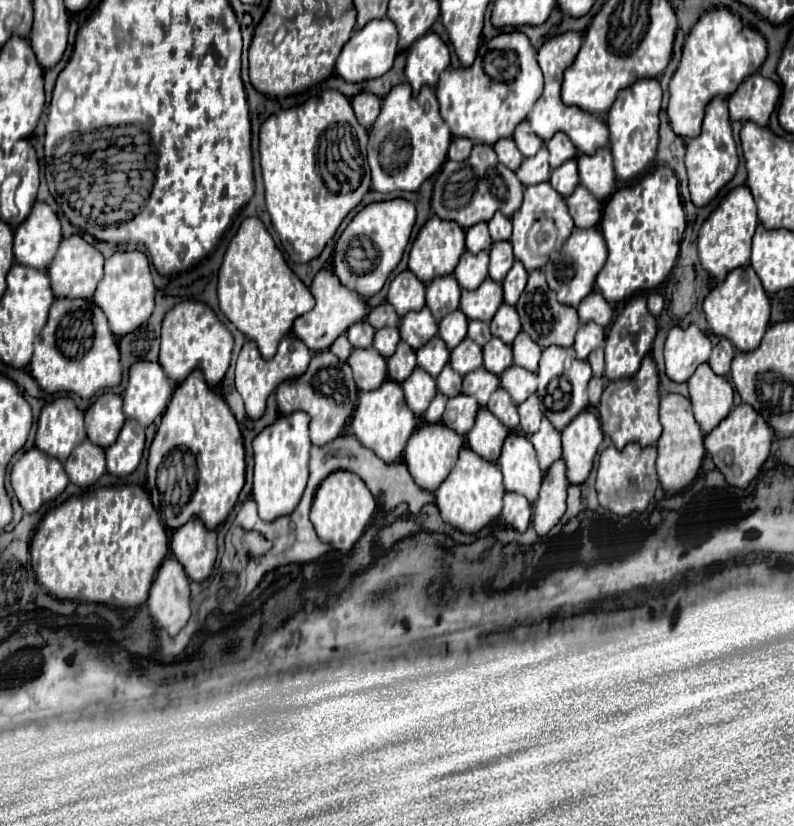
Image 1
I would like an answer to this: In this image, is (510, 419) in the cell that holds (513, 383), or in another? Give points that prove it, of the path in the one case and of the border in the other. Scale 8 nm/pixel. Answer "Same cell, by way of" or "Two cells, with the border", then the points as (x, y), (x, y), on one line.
Two cells, with the border (500, 387), (503, 387), (506, 391), (508, 391), (510, 397), (512, 398), (512, 401), (514, 401), (514, 403), (517, 406)

